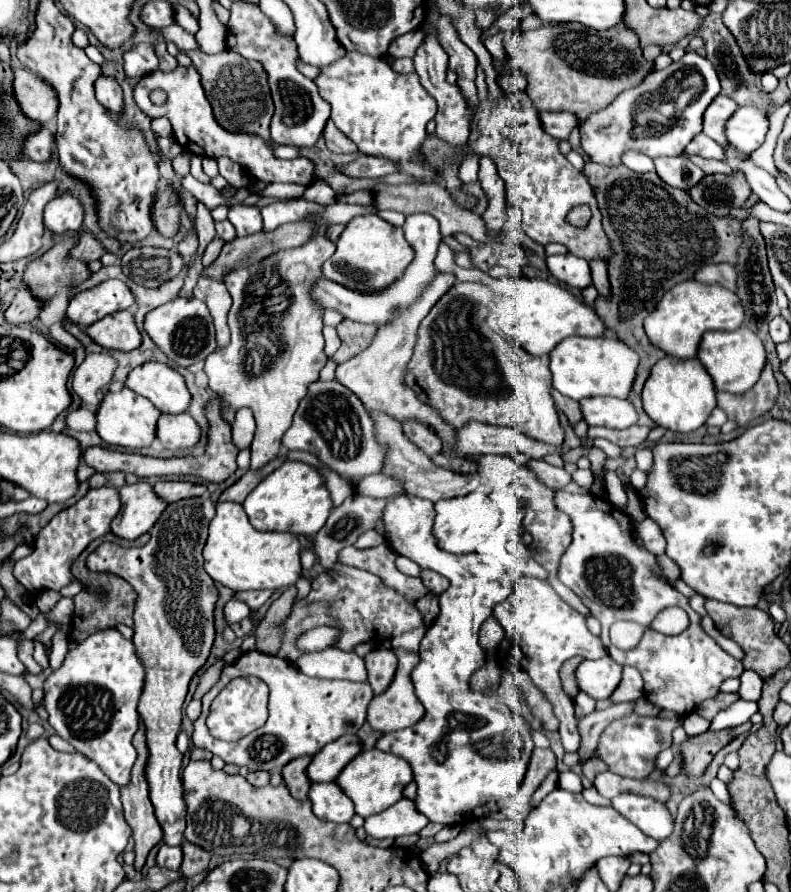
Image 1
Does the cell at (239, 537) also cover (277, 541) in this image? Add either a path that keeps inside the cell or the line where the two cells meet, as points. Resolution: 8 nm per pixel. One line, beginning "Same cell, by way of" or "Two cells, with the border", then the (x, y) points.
Same cell, by way of (258, 539)

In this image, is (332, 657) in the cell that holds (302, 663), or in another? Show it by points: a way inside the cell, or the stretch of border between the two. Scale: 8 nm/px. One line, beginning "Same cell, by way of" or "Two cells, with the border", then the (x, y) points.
Same cell, by way of (317, 664)

